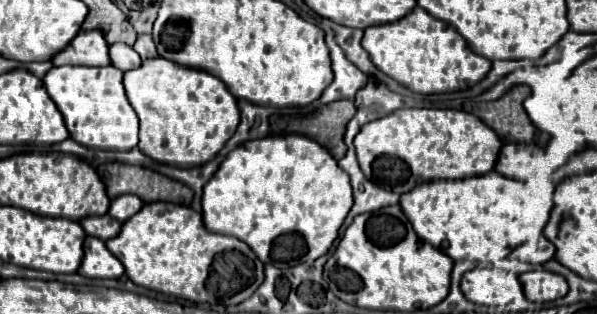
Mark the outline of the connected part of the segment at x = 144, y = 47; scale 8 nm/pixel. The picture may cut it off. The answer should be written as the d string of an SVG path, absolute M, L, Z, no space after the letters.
M141 34L141 36L137 38L137 42L135 42L133 48L141 54L143 60L147 60L147 58L155 58L155 56L157 56L157 50L155 50L155 44L153 44L153 38L151 38L149 34Z

